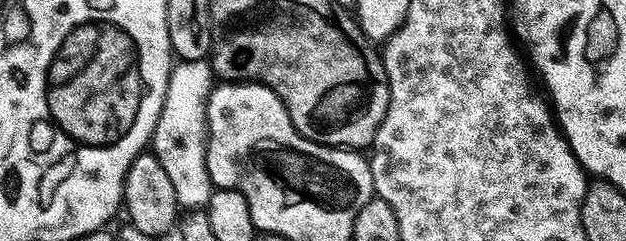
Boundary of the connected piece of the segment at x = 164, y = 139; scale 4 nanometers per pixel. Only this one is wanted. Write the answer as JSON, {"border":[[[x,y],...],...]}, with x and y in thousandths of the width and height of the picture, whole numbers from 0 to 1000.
{"border":[[[331,245],[281,257],[273,286],[270,353],[264,369],[264,419],[257,452],[257,485],[241,560],[240,622],[257,668],[270,755],[276,768],[276,801],[283,801],[283,834],[292,867],[324,867],[337,826],[340,763],[331,697],[331,423],[337,398],[340,299]]]}

